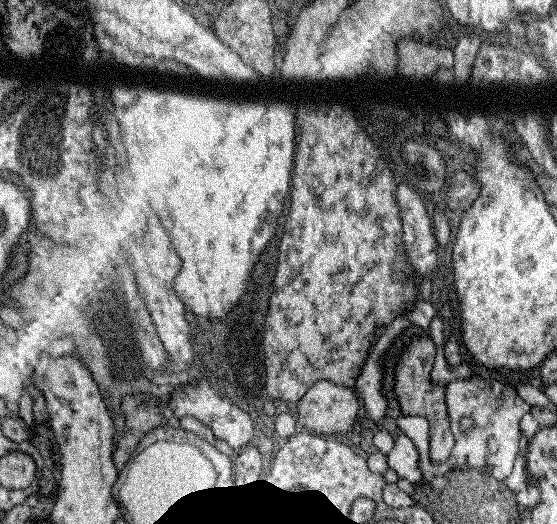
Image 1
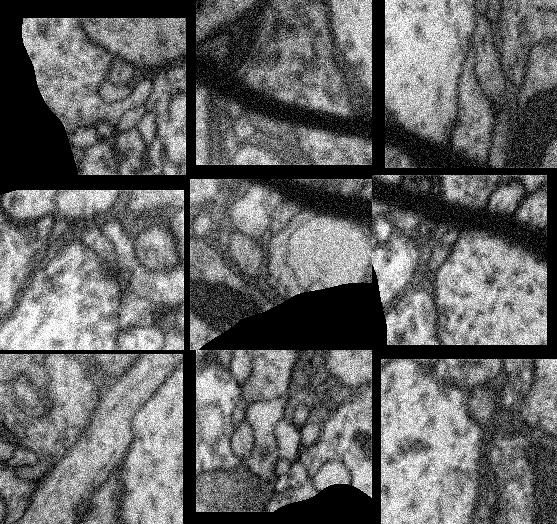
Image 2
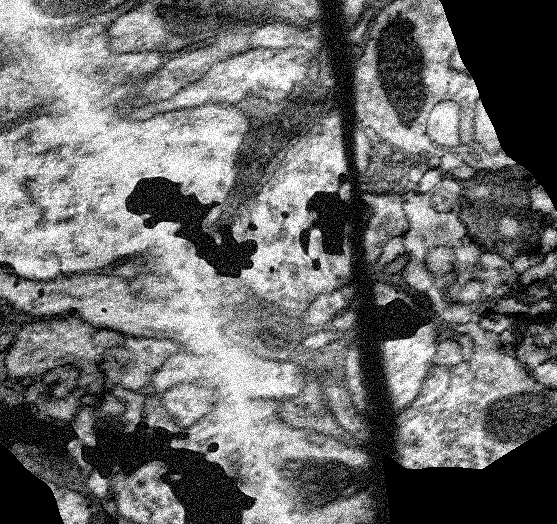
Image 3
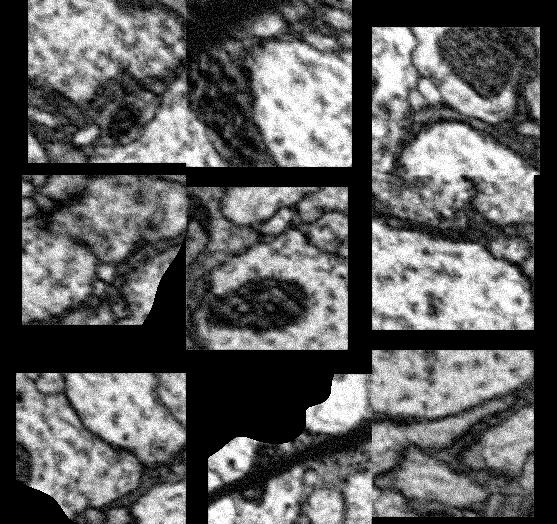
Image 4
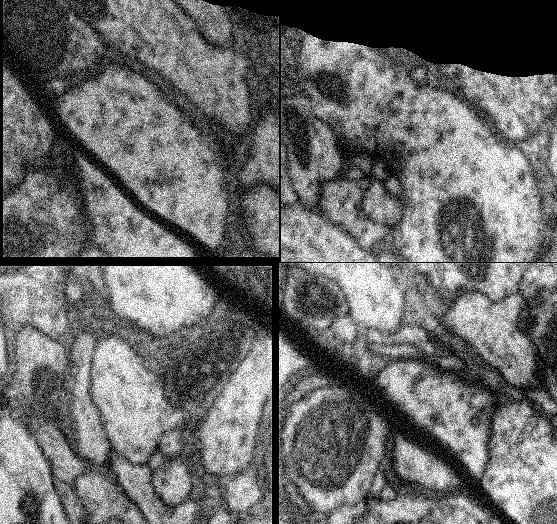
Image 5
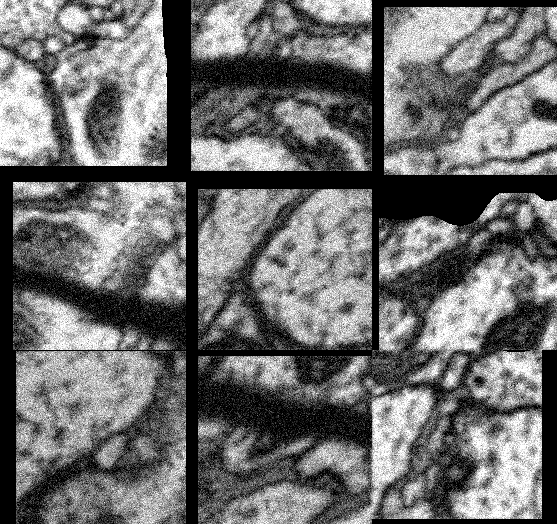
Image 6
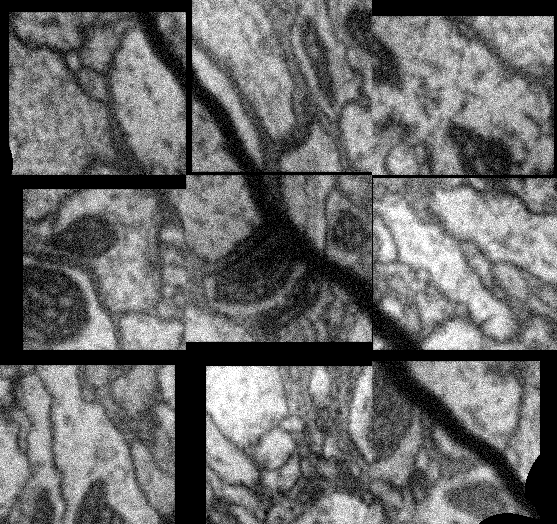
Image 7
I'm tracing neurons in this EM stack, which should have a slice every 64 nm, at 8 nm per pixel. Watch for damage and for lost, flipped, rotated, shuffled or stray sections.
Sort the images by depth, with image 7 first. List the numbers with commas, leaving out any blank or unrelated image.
7, 6, 5, 4, 3, 2, 1

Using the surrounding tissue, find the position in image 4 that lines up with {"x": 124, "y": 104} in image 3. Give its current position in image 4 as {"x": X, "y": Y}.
{"x": 335, "y": 29}

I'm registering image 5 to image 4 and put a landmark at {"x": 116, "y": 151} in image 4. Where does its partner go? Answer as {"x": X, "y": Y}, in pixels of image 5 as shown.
{"x": 356, "y": 299}

